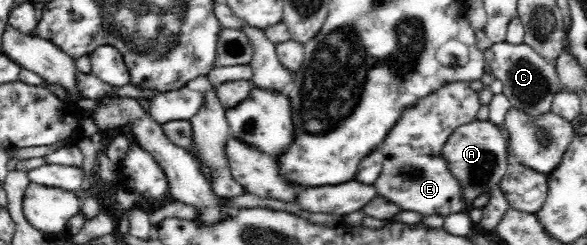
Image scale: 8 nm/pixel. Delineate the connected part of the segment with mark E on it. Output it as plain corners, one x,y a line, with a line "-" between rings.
453,81
444,87
429,93
428,96
420,97
415,105
404,109
396,124
387,132
379,148
384,157
381,174
372,183
379,196
382,196
391,203
397,204
405,211
419,211
423,216
437,214
443,217
452,213
465,211
467,203
463,196
463,184
459,182
457,176
453,176
453,171
444,157
443,145
457,127
477,120
481,104
481,91
472,89
469,81

